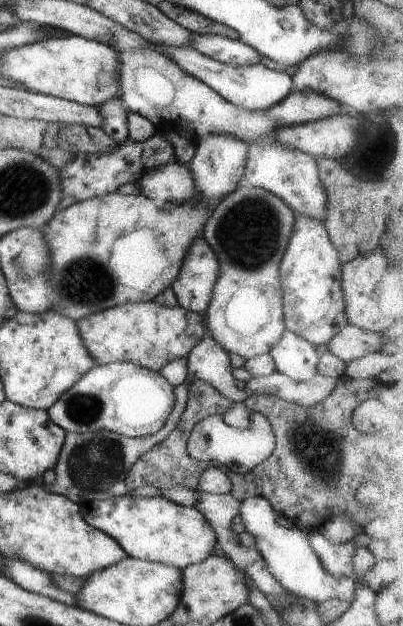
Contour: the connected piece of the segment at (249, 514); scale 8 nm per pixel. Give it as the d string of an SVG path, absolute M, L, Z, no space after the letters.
M252 496L240 504L240 515L245 523L246 531L255 536L254 547L263 555L269 572L285 590L319 603L332 598L355 603L356 582L349 580L349 578L337 578L323 568L319 557L309 542L309 534L312 530L301 526L295 528L280 526L277 523L279 514L273 510L272 504L264 496Z

